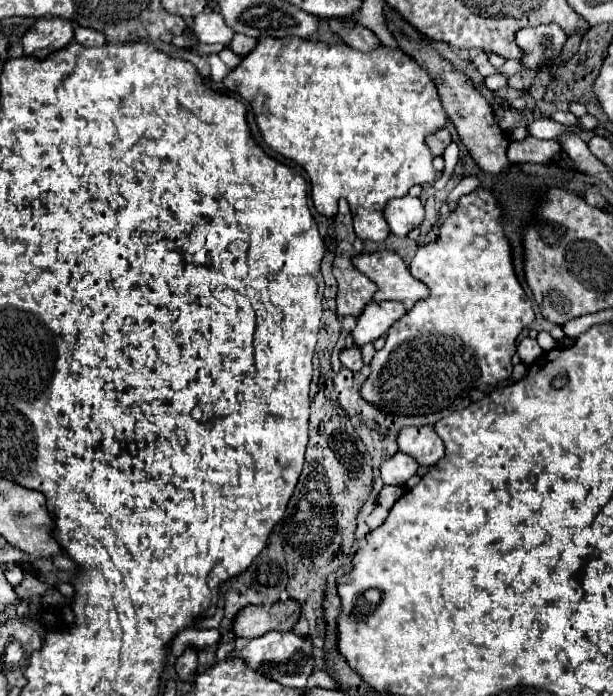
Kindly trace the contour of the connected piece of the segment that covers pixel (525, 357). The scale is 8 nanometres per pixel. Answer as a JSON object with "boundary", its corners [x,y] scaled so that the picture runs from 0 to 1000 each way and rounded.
{"boundary":[[[855,486],[848,494],[845,494],[845,511],[855,523],[868,523],[878,511],[884,509],[884,500],[878,497],[878,491],[871,486]]]}

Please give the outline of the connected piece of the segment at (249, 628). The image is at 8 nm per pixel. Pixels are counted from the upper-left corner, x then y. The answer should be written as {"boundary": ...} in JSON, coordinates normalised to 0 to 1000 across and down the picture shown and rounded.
{"boundary":[[[480,862],[447,865],[440,871],[401,871],[382,888],[378,905],[388,917],[418,917],[440,905],[473,908],[489,888],[489,868]]]}

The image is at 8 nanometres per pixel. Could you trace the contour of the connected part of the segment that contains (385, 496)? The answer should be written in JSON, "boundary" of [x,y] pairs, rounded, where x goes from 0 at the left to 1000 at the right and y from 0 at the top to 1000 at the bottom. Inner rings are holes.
{"boundary":[[[626,698],[613,716],[613,727],[623,727],[623,730],[639,730],[643,721],[659,710],[659,701],[656,698]]]}

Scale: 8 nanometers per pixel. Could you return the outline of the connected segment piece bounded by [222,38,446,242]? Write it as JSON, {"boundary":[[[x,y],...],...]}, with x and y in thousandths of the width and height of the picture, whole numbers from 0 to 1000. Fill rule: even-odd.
{"boundary":[[[424,55],[414,72],[362,118],[375,132],[401,135],[408,129],[405,147],[411,155],[431,149],[431,158],[418,161],[431,204],[499,244],[509,264],[509,287],[522,307],[545,310],[551,287],[564,284],[577,310],[577,330],[591,345],[630,345],[636,336],[623,310],[630,290],[662,282],[675,264],[705,264],[711,256],[705,218],[692,201],[728,181],[728,164],[701,109],[649,69],[617,63],[604,75],[581,75],[568,63],[502,55]]]}

